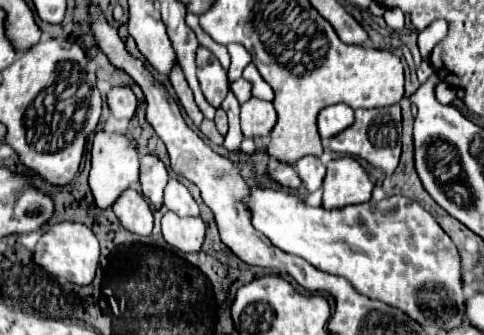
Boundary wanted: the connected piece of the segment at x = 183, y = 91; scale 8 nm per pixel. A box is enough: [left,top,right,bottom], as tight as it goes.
[168,63,204,125]

